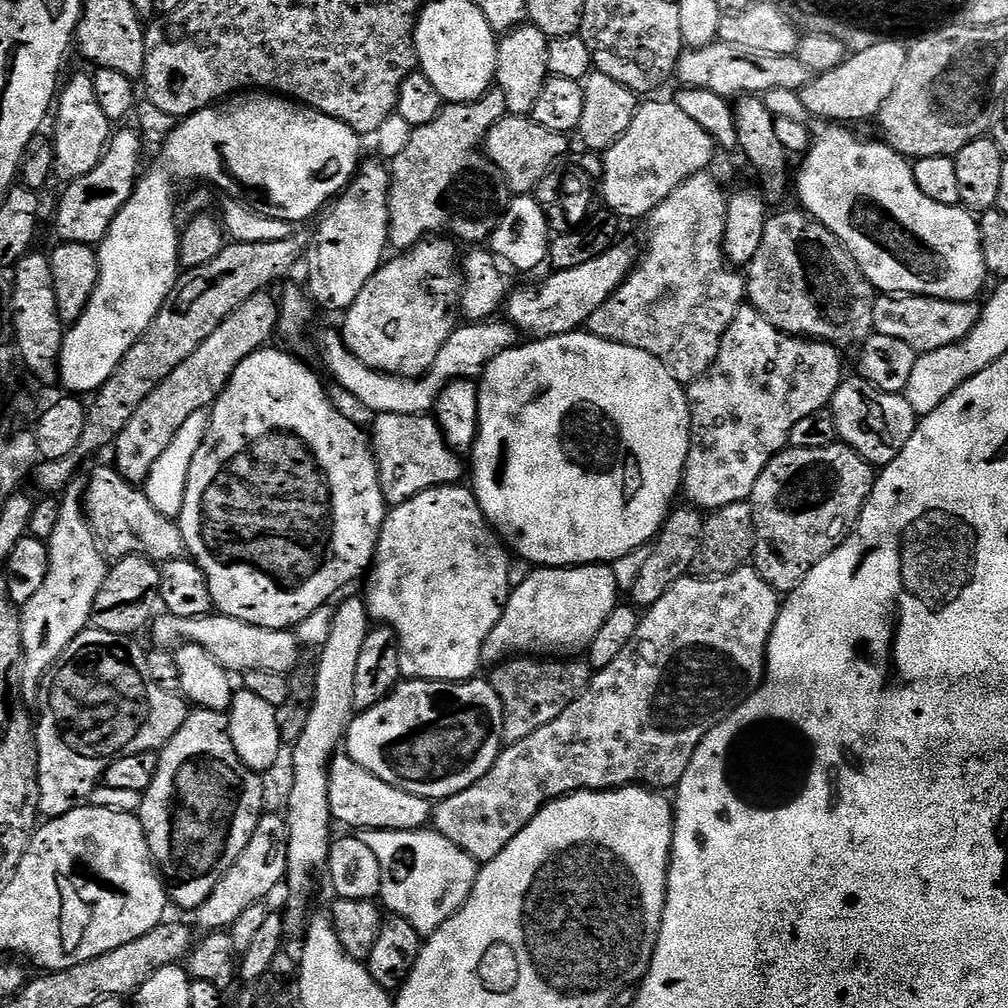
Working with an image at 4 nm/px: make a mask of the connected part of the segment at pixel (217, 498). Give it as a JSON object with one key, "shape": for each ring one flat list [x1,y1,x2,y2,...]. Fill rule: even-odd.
{"shape":[[265,346,250,354,234,370,226,390,217,398,210,409,208,433,190,462,190,474,186,478,186,498,178,517,180,533,184,539,187,555,195,560,197,566,206,574,210,582,210,594,215,611,221,616,238,618,263,628,295,629,314,610,329,603,335,592,340,592,351,580,356,580,371,569,376,559,376,547,382,523,382,497,380,494,380,475,376,465,376,455,372,452,372,442,367,431,364,432,348,416,343,416,332,405,330,397,324,393,324,384,303,364,288,352,279,352,273,346]]}

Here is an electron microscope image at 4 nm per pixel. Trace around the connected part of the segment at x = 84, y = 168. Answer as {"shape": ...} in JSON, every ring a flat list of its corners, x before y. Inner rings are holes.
{"shape":[[91,75,76,76,68,84,68,89,61,91,58,96,58,103,54,108,54,120,56,116,56,136,54,135,54,147,56,149,56,170,55,179,63,182,71,182,90,174,98,162,102,162,102,154,108,149,108,142,114,131,113,121,102,114,102,106,98,106,98,98,94,95]]}

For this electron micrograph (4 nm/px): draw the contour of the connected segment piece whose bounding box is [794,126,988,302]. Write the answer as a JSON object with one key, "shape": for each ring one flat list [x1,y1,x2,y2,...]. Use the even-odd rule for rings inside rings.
{"shape":[[824,126,819,133,815,133,814,139,807,152,803,153,800,164,800,173,794,176,794,192,800,195,799,207,807,212,809,216,813,216,818,223,826,226,826,230,830,230,830,234,834,234,838,238,838,242,842,242,842,246,852,255,854,262,858,262,858,266,862,270,862,274,870,281,872,287,880,294,907,294,910,296,933,296,939,300,962,300,972,302,977,299,976,295,984,288,984,280,988,276,988,267,982,258,982,238,980,237,980,226,977,217,969,212,963,206,951,204,950,206,942,206,942,202,934,202,930,198,926,198,926,194,922,194,922,190,918,190,918,182,914,182,914,174,912,173,912,164,903,156,899,156,895,150,883,142,877,144,867,144,844,126]]}

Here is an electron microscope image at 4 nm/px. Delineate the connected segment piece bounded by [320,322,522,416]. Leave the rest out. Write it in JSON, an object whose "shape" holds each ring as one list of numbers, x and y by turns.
{"shape":[[464,322,452,333,450,338,438,350,438,358,434,358,434,366,425,376,392,376,389,372,379,372,377,368,366,366,344,344,344,337,339,331,324,332,320,336,320,356,328,367,328,372,361,404,369,408,372,414,410,414,423,416,431,413,436,406,438,394,450,382,455,380,476,380,483,376,486,366,499,352,507,348,515,348,521,343,522,333,515,324,492,324,496,322]]}

